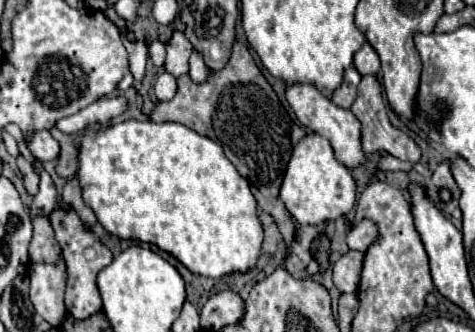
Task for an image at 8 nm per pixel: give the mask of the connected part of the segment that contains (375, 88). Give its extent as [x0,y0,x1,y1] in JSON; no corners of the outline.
[350,76,420,162]

